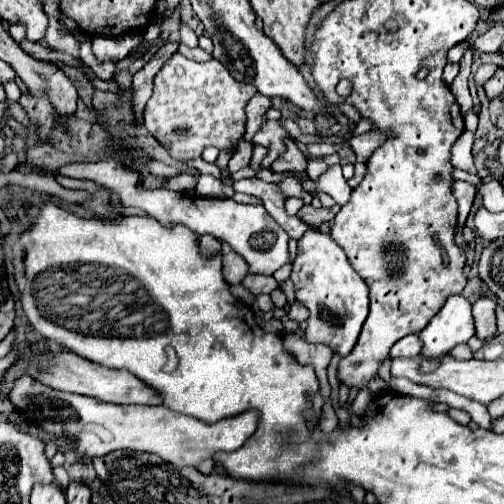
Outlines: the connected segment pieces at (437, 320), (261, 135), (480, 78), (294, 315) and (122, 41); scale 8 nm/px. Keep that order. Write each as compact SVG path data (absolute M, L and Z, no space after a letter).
M461 294L451 296L445 306L431 318L431 322L419 332L423 342L421 374L435 370L445 354L449 354L455 346L465 344L473 334L475 326L469 300Z
M267 120L265 126L255 134L253 144L261 144L269 148L269 154L263 160L263 168L271 168L277 156L285 154L285 138L287 138L287 130L279 120Z
M481 64L481 66L477 68L477 72L475 72L475 84L477 84L477 86L483 86L483 84L493 76L495 70L497 70L495 64Z
M293 302L291 308L289 308L289 318L303 322L303 320L309 318L309 310L305 310L305 306L301 306L301 302Z
M135 32L135 34L125 34L127 38L105 38L105 36L97 36L93 38L93 54L99 60L123 60L129 56L129 52L141 44L143 40L143 32Z

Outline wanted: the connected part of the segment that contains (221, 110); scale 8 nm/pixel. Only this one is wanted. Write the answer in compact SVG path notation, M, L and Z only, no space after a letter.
M181 52L173 54L169 62L157 72L153 96L149 98L145 112L143 112L143 124L147 132L169 152L169 156L177 162L187 162L193 158L201 158L203 150L207 146L217 146L219 150L237 150L239 140L245 136L245 106L247 102L257 94L257 88L253 84L235 82L231 80L229 70L211 58L209 62L195 62L185 58Z

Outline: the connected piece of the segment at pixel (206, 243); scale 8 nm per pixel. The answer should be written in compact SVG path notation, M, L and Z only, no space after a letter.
M203 235L199 239L201 254L203 256L212 256L221 251L221 244L211 235Z

